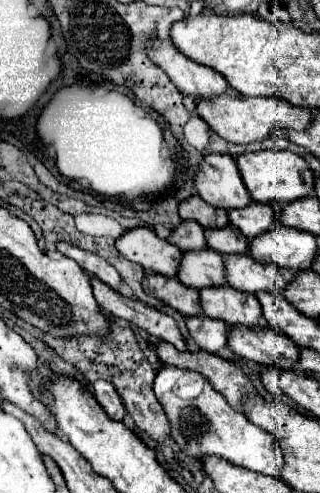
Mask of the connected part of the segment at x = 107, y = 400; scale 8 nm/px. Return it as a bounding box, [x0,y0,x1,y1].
[93,381,123,421]

